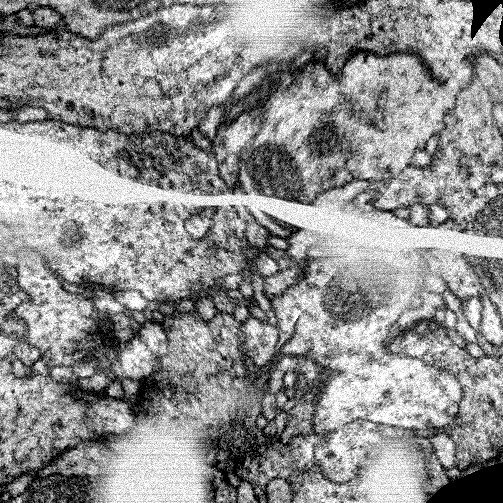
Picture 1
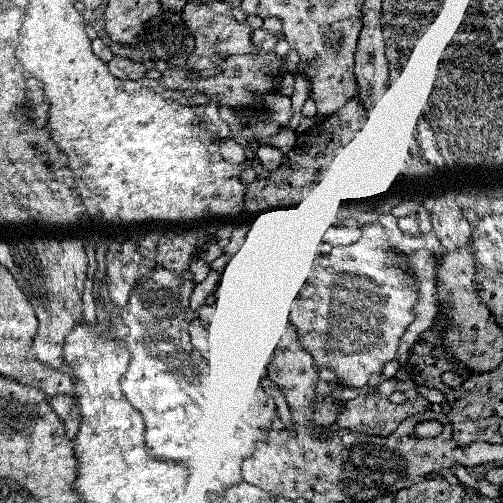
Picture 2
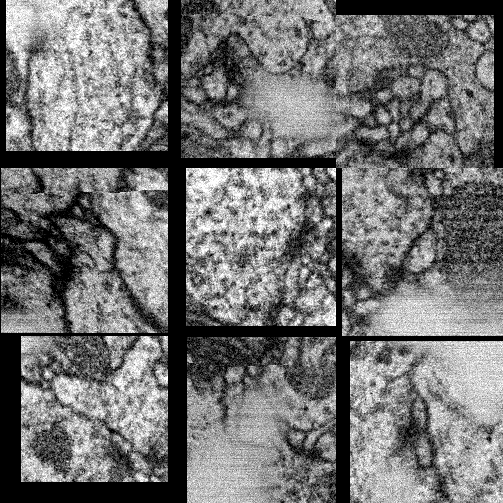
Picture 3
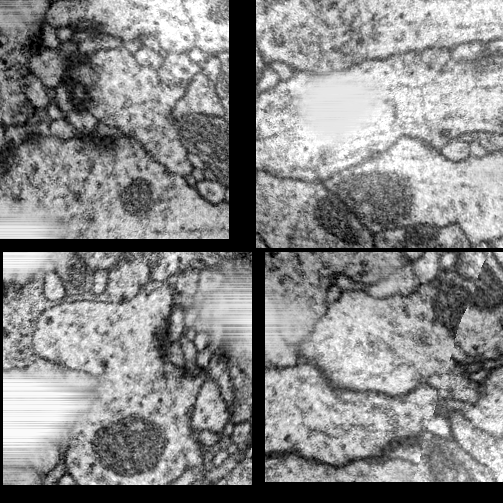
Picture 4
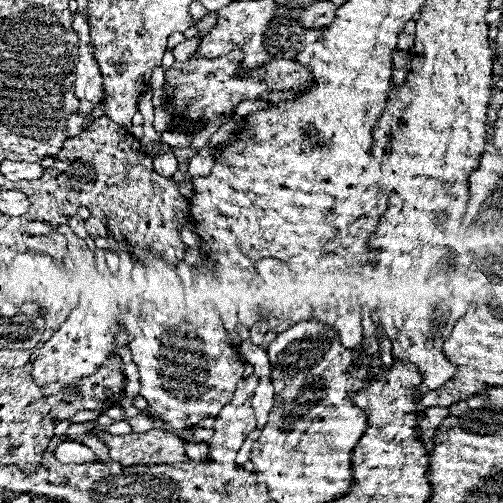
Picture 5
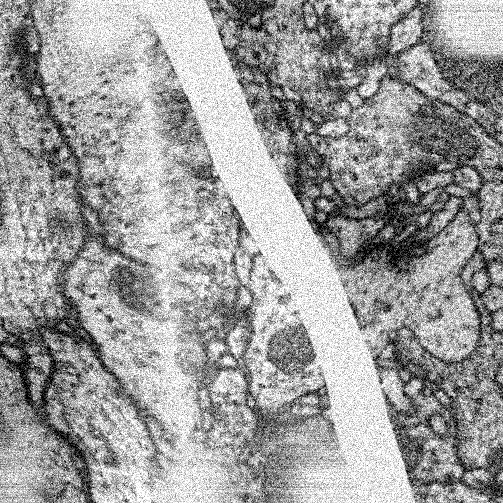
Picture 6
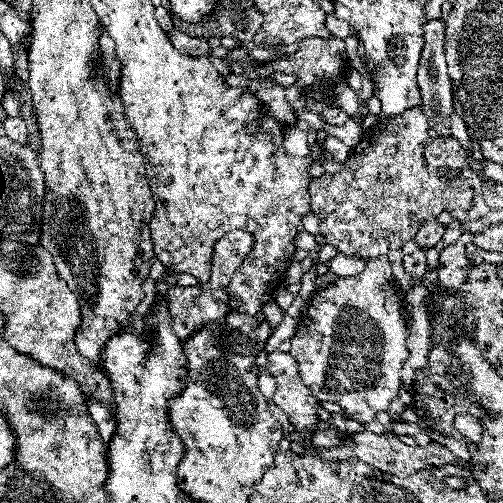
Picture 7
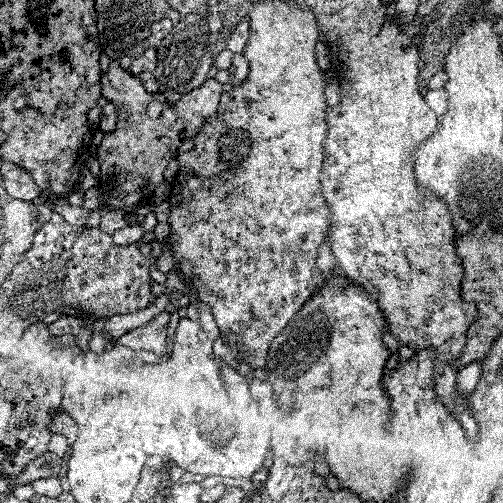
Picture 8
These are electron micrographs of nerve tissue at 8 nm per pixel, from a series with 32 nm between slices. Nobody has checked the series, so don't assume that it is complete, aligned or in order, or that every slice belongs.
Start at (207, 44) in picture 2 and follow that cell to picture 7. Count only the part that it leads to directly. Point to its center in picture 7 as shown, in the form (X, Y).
(290, 19)

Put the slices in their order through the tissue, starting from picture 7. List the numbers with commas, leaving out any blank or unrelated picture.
7, 2, 5, 1, 4, 3, 8, 6

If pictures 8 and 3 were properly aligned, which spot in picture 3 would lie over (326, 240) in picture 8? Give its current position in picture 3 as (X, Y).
(161, 91)

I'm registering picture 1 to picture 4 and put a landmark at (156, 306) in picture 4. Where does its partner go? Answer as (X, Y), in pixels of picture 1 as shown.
(326, 412)

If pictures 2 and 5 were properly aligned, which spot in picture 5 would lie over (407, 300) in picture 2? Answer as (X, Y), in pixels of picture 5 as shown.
(139, 334)

